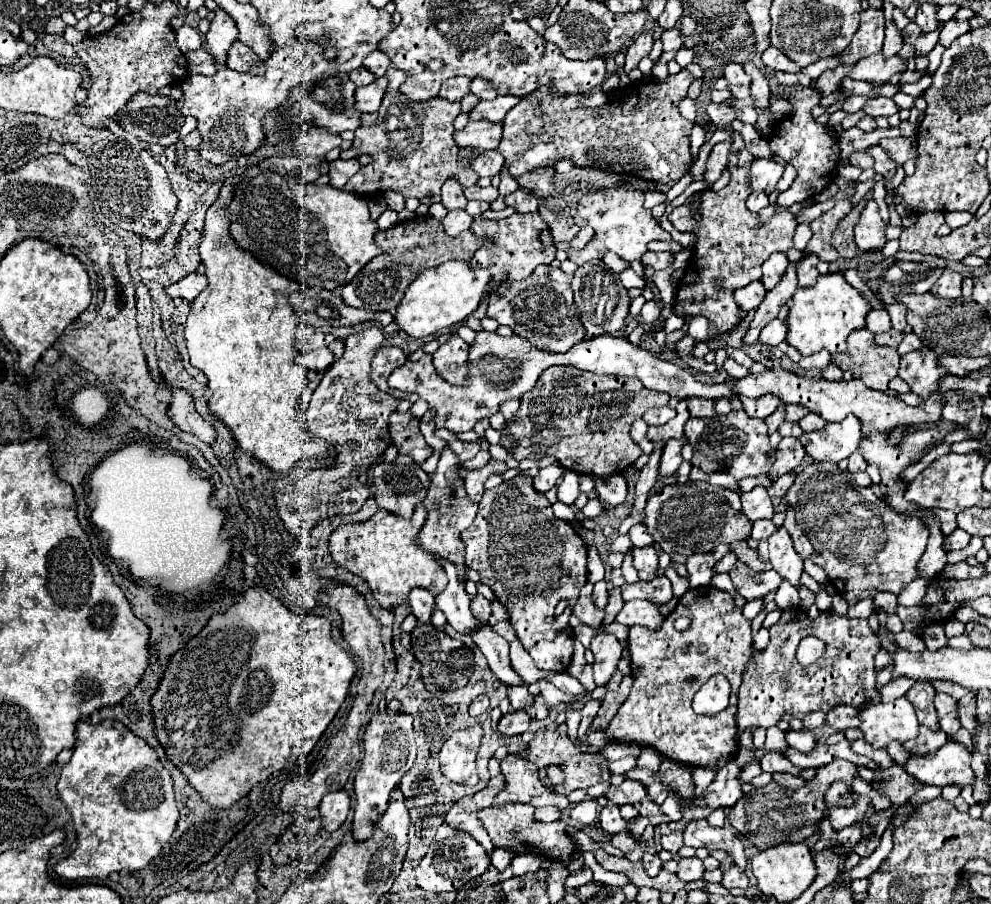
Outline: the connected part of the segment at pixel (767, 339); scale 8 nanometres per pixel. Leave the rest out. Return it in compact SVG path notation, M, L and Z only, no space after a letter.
M774 319L772 323L768 323L762 333L760 333L760 343L768 343L768 345L778 345L786 339L786 333L788 333L788 327L780 321L780 319Z

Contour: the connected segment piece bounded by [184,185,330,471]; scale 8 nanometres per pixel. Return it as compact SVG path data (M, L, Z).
M224 185L222 191L220 191L220 195L218 195L218 199L216 199L216 203L214 203L214 205L208 209L208 213L206 213L206 225L204 225L204 233L202 233L202 237L200 237L200 259L202 259L202 263L206 265L208 287L192 301L192 305L190 305L190 315L188 315L186 329L184 329L184 333L186 333L186 349L188 349L188 355L190 355L190 363L192 363L196 369L200 369L200 371L208 377L208 389L212 391L212 397L210 397L208 403L210 403L212 415L216 415L220 421L224 421L224 423L230 427L230 431L234 433L234 439L238 441L238 445L240 445L244 451L252 453L254 459L258 459L260 463L266 463L266 465L268 465L270 469L274 469L274 471L290 471L302 457L324 457L322 463L328 463L330 457L328 457L328 447L326 447L326 443L324 443L322 439L314 437L314 435L308 431L308 427L304 425L304 419L298 419L298 413L296 413L296 401L298 401L298 395L300 395L300 393L304 391L304 387L306 387L306 373L308 373L308 371L306 371L302 365L298 365L298 363L294 361L296 355L298 355L298 351L296 351L296 347L294 347L294 339L296 339L296 335L298 335L298 331L300 331L300 327L302 327L302 321L300 321L300 311L296 311L296 309L288 303L288 295L298 293L298 291L304 291L306 285L302 285L302 283L298 283L298 281L292 281L292 279L288 279L288 277L284 277L284 275L278 275L272 267L260 263L252 253L248 253L246 249L240 249L240 247L236 245L236 241L234 241L234 237L232 237L232 233L230 233L230 219L228 219L228 205L232 203L232 199L234 199L234 187L232 187L232 185Z

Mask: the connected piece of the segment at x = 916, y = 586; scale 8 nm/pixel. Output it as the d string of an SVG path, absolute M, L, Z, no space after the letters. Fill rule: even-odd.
M914 579L898 593L898 605L920 605L926 589L928 589L926 579Z

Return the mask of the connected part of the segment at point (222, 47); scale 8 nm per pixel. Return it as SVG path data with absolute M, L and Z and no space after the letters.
M216 9L216 17L210 23L206 43L212 51L212 57L216 59L218 69L222 69L226 65L226 53L236 39L238 39L238 31L236 31L234 19L226 11Z

